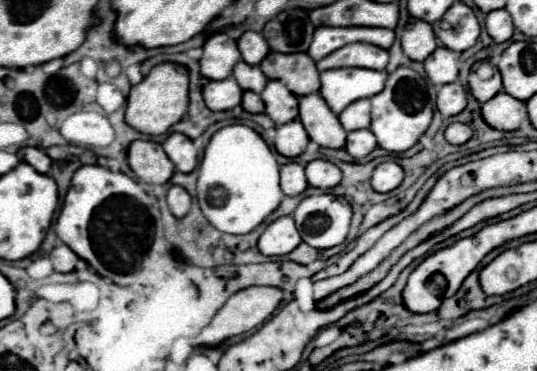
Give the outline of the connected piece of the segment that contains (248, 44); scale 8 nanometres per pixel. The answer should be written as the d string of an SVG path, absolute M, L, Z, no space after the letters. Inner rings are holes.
M245 31L239 37L237 45L243 55L243 61L249 65L259 65L263 61L263 57L269 53L269 45L265 43L263 35L255 33L255 31Z

